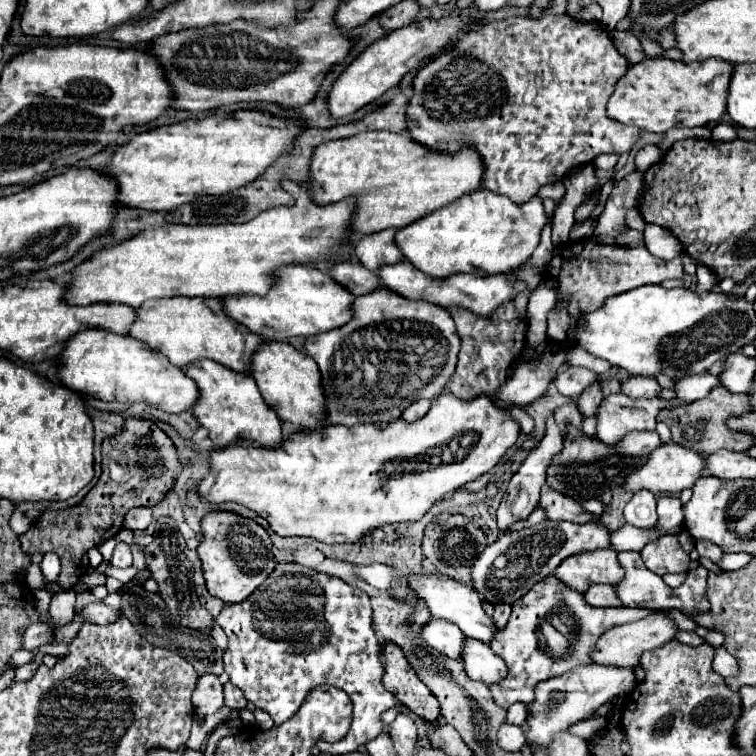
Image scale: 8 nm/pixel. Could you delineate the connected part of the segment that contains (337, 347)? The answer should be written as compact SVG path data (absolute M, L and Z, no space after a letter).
M378 288L354 300L354 316L348 324L306 338L306 354L310 354L322 372L322 386L326 394L326 424L356 426L362 422L388 424L402 416L402 412L420 398L436 398L444 392L446 382L456 370L462 340L450 312L426 300L408 300L394 290Z

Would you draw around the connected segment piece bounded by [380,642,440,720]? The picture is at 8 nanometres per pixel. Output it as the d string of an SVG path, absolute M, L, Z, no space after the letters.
M386 642L382 644L380 658L386 668L382 678L382 684L386 686L386 690L390 690L406 708L410 708L420 718L438 720L440 718L438 700L416 676L412 666L406 662L402 650L398 650L394 642Z

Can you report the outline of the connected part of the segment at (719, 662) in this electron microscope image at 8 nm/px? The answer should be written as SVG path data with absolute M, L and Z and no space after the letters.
M720 646L720 648L716 648L716 656L714 656L712 668L714 668L720 676L728 678L728 676L734 676L734 674L738 672L738 660L736 660L730 652L726 652L724 646Z

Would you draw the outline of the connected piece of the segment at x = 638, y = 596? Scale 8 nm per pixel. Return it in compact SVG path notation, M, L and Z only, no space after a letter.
M620 552L618 554L620 564L626 570L626 578L622 582L616 584L616 592L620 596L620 600L624 602L624 606L636 606L636 608L646 608L644 604L650 604L648 610L680 610L686 616L694 616L694 614L704 614L710 610L710 602L706 598L706 580L708 580L708 570L706 568L692 568L686 574L686 580L680 588L668 588L658 574L650 572L644 562L642 556L638 552Z

